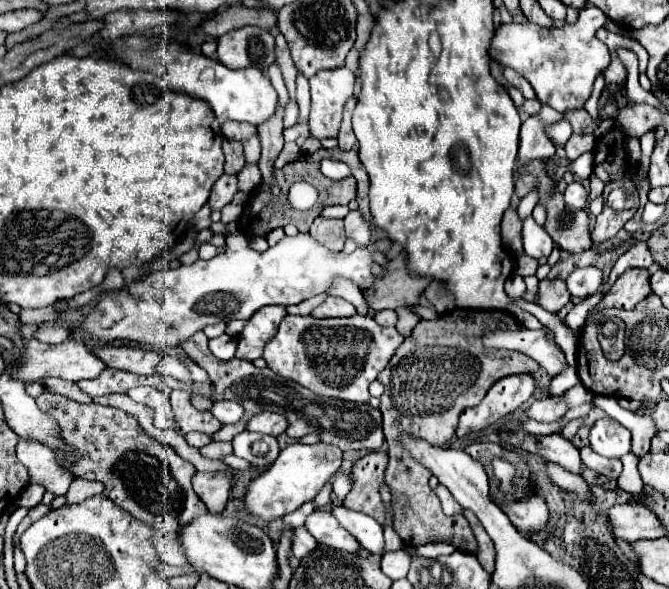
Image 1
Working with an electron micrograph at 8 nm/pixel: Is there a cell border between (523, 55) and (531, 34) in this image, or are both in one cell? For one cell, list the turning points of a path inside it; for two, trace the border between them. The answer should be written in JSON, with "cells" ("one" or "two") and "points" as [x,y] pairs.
{"cells":"one","points":[[532,46]]}

